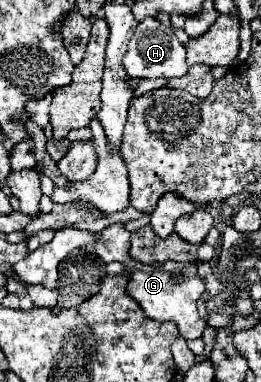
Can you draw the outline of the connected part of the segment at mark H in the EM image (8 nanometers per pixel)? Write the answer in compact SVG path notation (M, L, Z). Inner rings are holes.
M145 17L129 43L129 51L123 57L123 67L131 79L171 79L171 77L183 77L187 73L187 61L185 61L185 49L171 31L171 27L161 25L155 17Z

